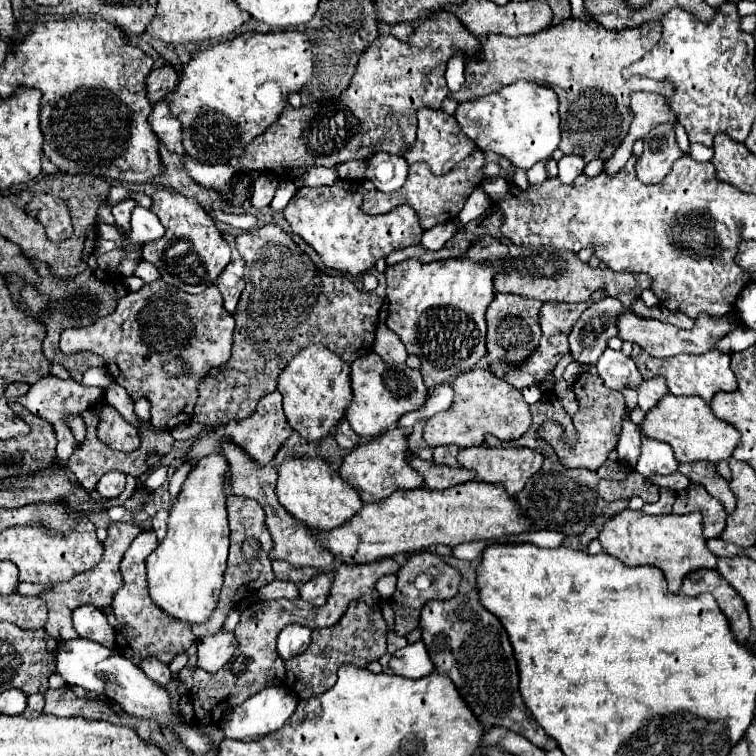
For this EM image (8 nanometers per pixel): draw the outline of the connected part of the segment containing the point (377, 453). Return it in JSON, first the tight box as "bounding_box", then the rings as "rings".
{"bounding_box":[339,428,423,502],"rings":[[[391,428],[387,434],[379,434],[379,438],[373,438],[367,444],[359,444],[353,448],[339,468],[339,474],[349,486],[353,486],[363,502],[375,502],[381,498],[387,498],[393,490],[411,490],[421,488],[423,478],[419,478],[419,472],[407,464],[407,432],[401,428]]]}

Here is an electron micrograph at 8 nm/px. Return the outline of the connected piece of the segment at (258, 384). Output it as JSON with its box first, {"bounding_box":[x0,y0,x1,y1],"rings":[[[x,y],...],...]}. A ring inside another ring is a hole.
{"bounding_box":[195,224,383,426],"rings":[[[265,224],[253,232],[239,234],[235,238],[237,250],[241,258],[245,260],[245,290],[241,292],[239,306],[235,310],[235,334],[233,334],[233,352],[227,364],[221,366],[217,376],[205,376],[199,382],[199,398],[195,404],[195,420],[205,426],[217,426],[223,422],[229,422],[233,418],[247,418],[255,412],[255,406],[259,398],[265,394],[277,390],[277,378],[285,370],[287,362],[301,352],[303,348],[311,344],[323,344],[331,352],[343,358],[345,364],[355,362],[355,358],[361,358],[363,354],[369,354],[373,350],[375,340],[375,328],[377,328],[377,314],[383,304],[383,298],[379,298],[373,292],[361,290],[353,284],[349,276],[327,276],[321,272],[305,252],[297,248],[297,244],[279,228],[273,230],[275,224]],[[269,234],[269,242],[241,242],[241,238],[255,238]]]}

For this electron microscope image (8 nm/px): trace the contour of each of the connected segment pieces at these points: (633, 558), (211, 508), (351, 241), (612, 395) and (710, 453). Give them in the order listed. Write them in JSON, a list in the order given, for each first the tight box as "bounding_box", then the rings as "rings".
[{"bounding_box":[599,508,715,592],"rings":[[[625,508],[613,514],[603,524],[599,532],[599,542],[609,556],[619,558],[625,566],[633,568],[639,564],[651,564],[661,568],[669,584],[669,592],[679,592],[681,582],[689,572],[699,568],[715,568],[715,556],[705,546],[699,512],[691,512],[683,516],[675,516],[675,514],[651,516],[641,510]]]},{"bounding_box":[147,454,229,626],"rings":[[[221,454],[201,458],[177,496],[169,514],[169,532],[157,550],[147,556],[147,582],[151,600],[171,618],[185,620],[189,626],[203,624],[215,612],[223,574],[227,568],[229,526],[225,510],[225,486],[229,464]]]},{"bounding_box":[283,180,421,276],"rings":[[[337,180],[331,186],[299,188],[283,210],[285,220],[291,224],[293,234],[299,234],[325,262],[325,266],[359,276],[375,266],[379,258],[389,256],[393,250],[415,246],[421,240],[421,226],[415,210],[407,204],[383,216],[367,216],[361,212],[361,198],[351,180]]]},{"bounding_box":[553,372,625,470],"rings":[[[583,372],[579,376],[579,380],[573,384],[573,390],[579,400],[579,412],[572,417],[575,428],[579,430],[579,440],[575,446],[569,446],[565,442],[555,442],[553,450],[559,456],[561,464],[567,468],[597,470],[607,460],[609,452],[615,448],[619,440],[625,400],[621,392],[607,390],[607,386],[603,386],[603,380],[597,374],[589,374],[589,372]]]},{"bounding_box":[639,394,739,462],"rings":[[[665,394],[657,402],[657,406],[653,406],[645,414],[639,428],[647,438],[667,442],[673,448],[677,462],[693,462],[693,460],[721,462],[721,460],[727,460],[731,452],[735,450],[735,446],[739,444],[739,432],[727,422],[715,418],[711,414],[709,404],[695,396]]]}]

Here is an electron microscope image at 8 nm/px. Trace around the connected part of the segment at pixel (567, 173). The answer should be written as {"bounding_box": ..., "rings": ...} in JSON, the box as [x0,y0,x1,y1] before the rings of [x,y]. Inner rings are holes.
{"bounding_box":[559,156,585,184],"rings":[[[563,156],[559,160],[559,180],[563,184],[571,184],[585,168],[583,156]]]}

